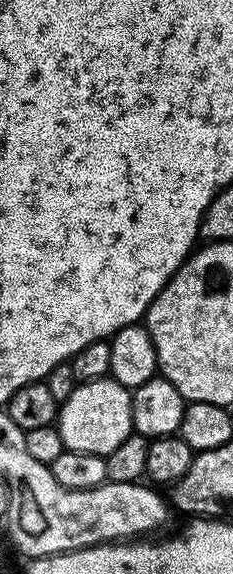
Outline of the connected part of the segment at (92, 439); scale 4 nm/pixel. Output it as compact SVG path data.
M112 379L80 382L77 390L66 401L60 402L55 424L61 430L66 449L104 457L134 432L130 390Z

